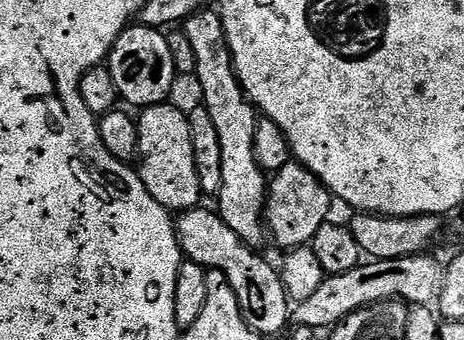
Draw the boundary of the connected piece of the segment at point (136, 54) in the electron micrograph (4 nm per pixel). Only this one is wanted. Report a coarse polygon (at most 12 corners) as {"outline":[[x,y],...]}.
{"outline":[[131,26],[108,57],[135,109],[165,104],[178,76],[167,33]]}

